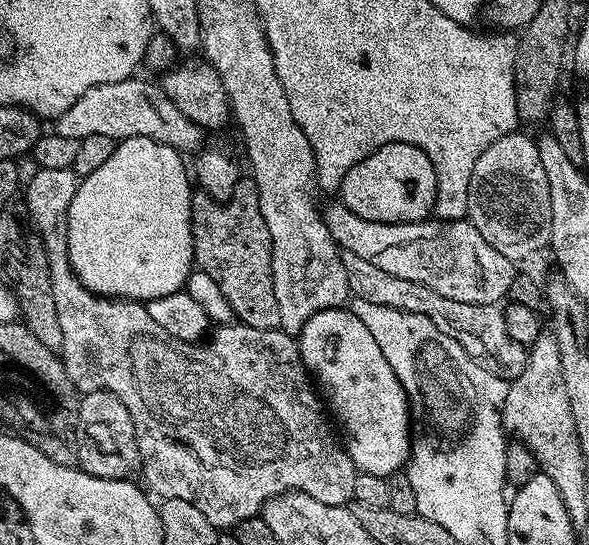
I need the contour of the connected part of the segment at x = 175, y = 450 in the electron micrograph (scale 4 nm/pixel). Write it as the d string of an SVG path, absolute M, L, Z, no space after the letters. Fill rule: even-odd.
M38 167L35 177L31 177L31 181L23 191L25 207L29 210L30 220L28 219L28 222L35 234L40 237L47 257L47 265L51 273L51 293L55 293L55 310L59 313L59 329L63 329L63 345L59 354L65 360L67 377L71 377L71 381L77 387L78 392L106 391L107 393L115 393L115 397L119 397L119 401L123 401L123 405L127 405L127 413L131 413L131 421L135 425L135 437L141 454L139 471L142 476L145 474L145 479L149 482L150 488L148 487L148 490L154 496L161 495L162 500L178 499L195 505L195 509L199 509L199 513L203 513L203 517L207 517L207 521L215 529L233 529L245 519L260 516L261 508L270 499L274 499L276 495L283 495L286 491L302 491L311 497L315 497L315 501L323 501L323 505L346 506L352 500L355 477L359 472L354 467L349 452L339 442L338 436L327 418L322 396L319 394L309 372L305 370L298 340L280 329L264 331L263 329L249 327L243 322L234 321L228 325L218 326L208 336L207 341L200 345L184 343L171 338L151 318L151 313L147 313L144 302L94 295L93 292L87 290L79 281L77 274L71 269L69 250L67 249L67 213L71 209L71 201L77 192L78 182L79 176L73 172L72 167L67 169L43 169Z

